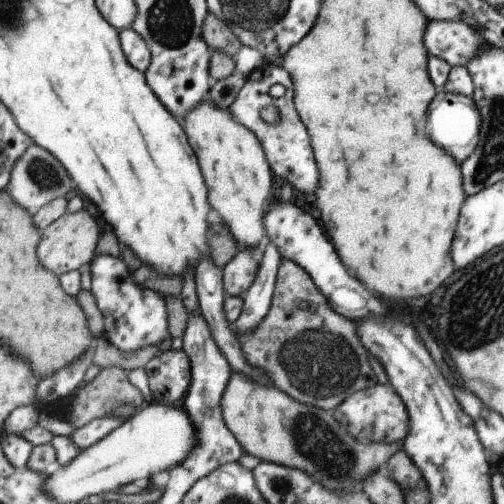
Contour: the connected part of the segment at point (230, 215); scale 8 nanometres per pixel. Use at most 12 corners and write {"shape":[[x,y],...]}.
{"shape":[[208,95],[185,115],[209,204],[240,246],[267,235],[270,165]]}

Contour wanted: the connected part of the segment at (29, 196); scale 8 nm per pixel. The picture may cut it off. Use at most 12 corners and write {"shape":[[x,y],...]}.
{"shape":[[29,144],[5,192],[37,212],[71,190],[63,166]]}

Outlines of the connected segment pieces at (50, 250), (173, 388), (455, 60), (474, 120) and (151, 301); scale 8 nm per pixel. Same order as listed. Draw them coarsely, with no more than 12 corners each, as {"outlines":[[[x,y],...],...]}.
{"outlines":[[[65,212],[42,230],[36,252],[59,278],[91,260],[97,224]],[[183,350],[144,366],[152,402],[173,405],[191,386]],[[428,21],[429,57],[462,66],[487,39],[462,21]],[[437,91],[429,136],[456,161],[475,150],[472,97]],[[97,254],[90,293],[119,352],[168,337],[165,302]]]}

